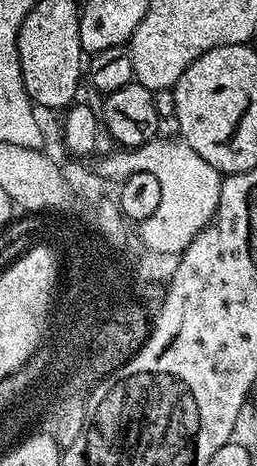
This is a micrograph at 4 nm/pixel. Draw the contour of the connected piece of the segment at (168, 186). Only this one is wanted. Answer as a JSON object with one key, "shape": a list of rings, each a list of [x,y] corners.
{"shape":[[[155,137],[141,146],[146,153],[144,168],[156,176],[160,184],[160,205],[148,220],[137,223],[136,230],[142,242],[154,254],[181,255],[192,244],[196,235],[214,219],[220,200],[223,175],[208,160],[196,156],[187,142],[174,138]]]}

